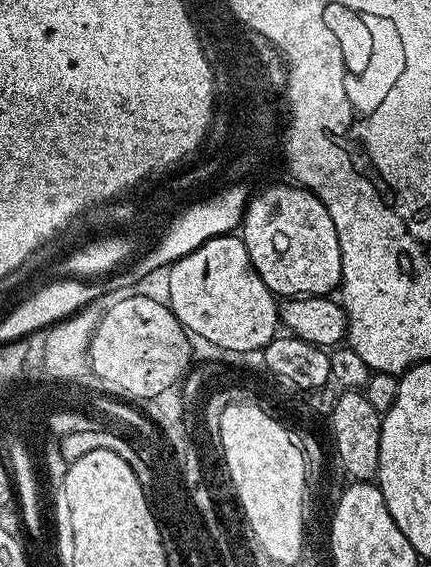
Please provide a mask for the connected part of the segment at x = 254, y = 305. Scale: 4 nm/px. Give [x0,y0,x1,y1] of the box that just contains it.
[167,233,281,352]

